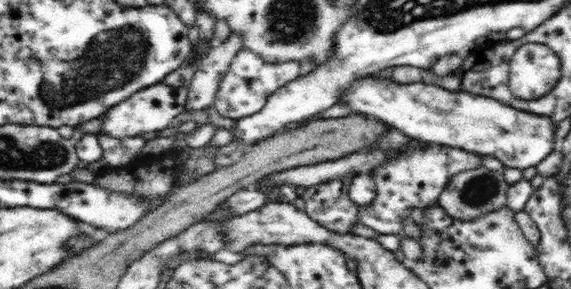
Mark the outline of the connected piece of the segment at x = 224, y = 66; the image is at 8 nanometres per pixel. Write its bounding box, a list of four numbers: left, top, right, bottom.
[184,31,243,111]

